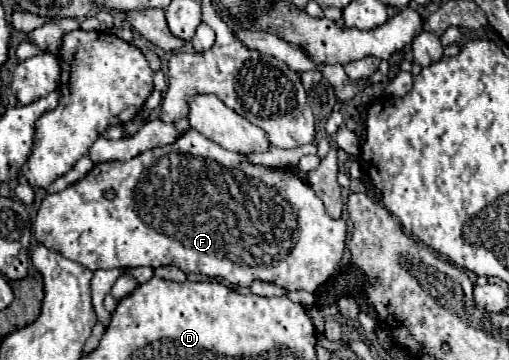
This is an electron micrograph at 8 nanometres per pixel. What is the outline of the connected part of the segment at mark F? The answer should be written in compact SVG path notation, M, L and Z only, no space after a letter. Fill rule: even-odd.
M188 130L172 146L162 146L162 148L142 152L140 156L136 156L128 162L96 164L76 184L68 186L62 192L46 196L42 200L38 216L36 216L34 236L46 248L50 248L50 250L74 260L74 262L80 262L82 266L90 268L92 272L98 270L98 268L106 270L106 268L134 268L134 266L150 266L150 268L176 266L186 274L194 272L194 274L204 274L208 278L222 278L228 284L236 284L236 286L250 286L254 280L264 280L264 282L278 284L284 290L314 292L322 282L326 282L336 272L336 266L340 264L340 258L342 258L342 252L344 252L344 240L346 240L346 222L342 218L332 220L326 214L322 200L296 174L290 174L290 172L284 172L284 170L268 170L266 166L252 166L252 164L246 162L246 156L236 154L236 152L228 152L228 150L220 148L216 142L204 138L200 132ZM108 190L114 192L114 198L104 196L104 192L108 192Z

